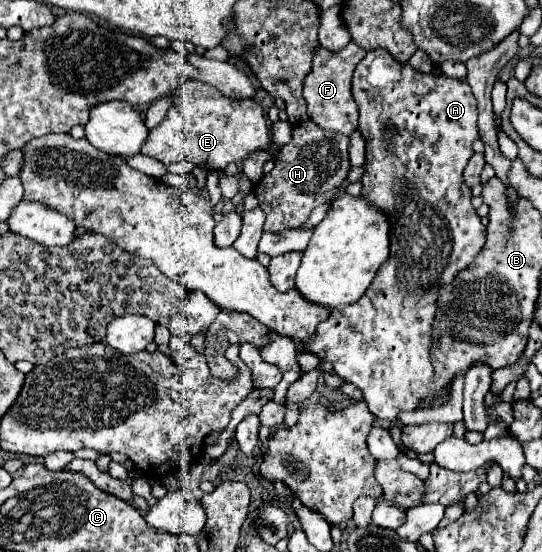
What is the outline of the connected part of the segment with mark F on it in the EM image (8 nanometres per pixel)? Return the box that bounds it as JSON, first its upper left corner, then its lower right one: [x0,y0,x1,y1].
[304,42,366,136]

